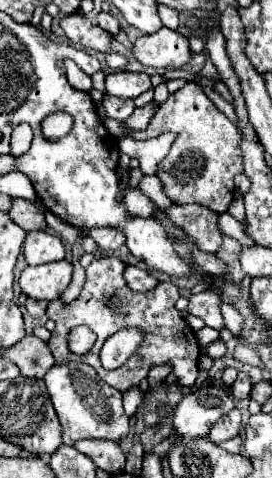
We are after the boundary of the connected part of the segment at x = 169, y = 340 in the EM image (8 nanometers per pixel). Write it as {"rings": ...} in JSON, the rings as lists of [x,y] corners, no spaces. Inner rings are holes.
{"rings":[[[118,257],[94,259],[86,267],[86,283],[84,283],[78,299],[72,301],[70,305],[66,305],[58,299],[48,305],[46,315],[48,315],[48,319],[52,319],[56,323],[56,329],[52,331],[52,337],[48,341],[48,347],[54,355],[54,359],[56,361],[84,361],[96,369],[96,373],[98,373],[98,377],[102,377],[102,381],[116,387],[118,391],[126,391],[128,387],[138,385],[148,375],[152,365],[172,363],[174,373],[180,377],[180,387],[192,387],[198,377],[200,347],[198,347],[198,341],[196,341],[192,329],[182,319],[180,311],[174,307],[180,297],[178,287],[174,283],[160,283],[150,293],[136,293],[126,285],[124,271],[126,271],[126,265]],[[78,325],[86,325],[96,333],[94,347],[84,355],[76,355],[68,349],[68,333],[70,333],[70,329],[74,329]],[[128,327],[136,327],[142,333],[146,333],[144,343],[134,351],[134,355],[122,367],[118,367],[114,371],[106,371],[100,365],[102,343],[116,331],[128,329]]]}

